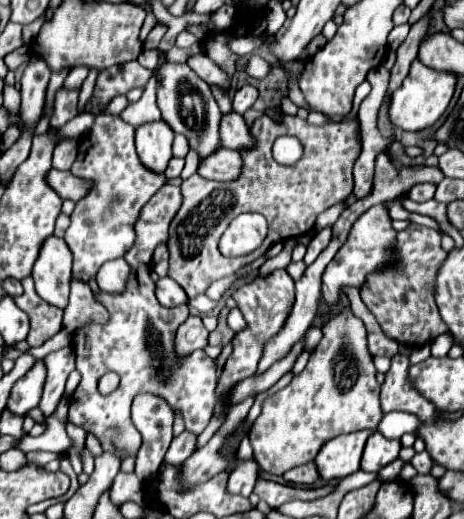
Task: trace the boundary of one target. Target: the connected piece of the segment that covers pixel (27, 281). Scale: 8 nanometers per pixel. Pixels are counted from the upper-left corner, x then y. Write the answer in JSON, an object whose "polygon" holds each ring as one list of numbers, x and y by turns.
{"polygon":[[24,277,22,287,24,293,16,297,16,303,30,317,30,333,26,341,28,345,40,345,62,329,62,311,58,307,52,307,50,303,44,303,44,299,36,295,32,277]]}

